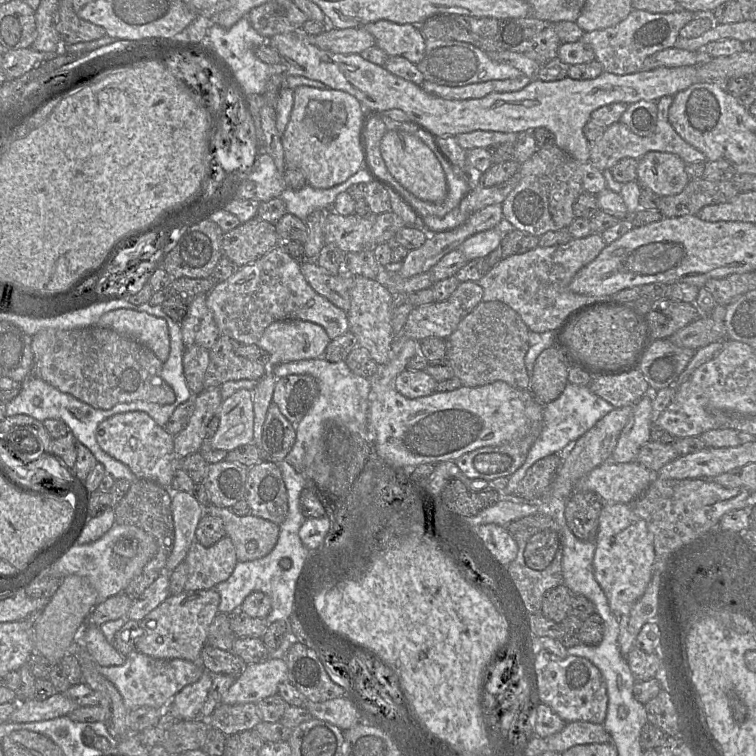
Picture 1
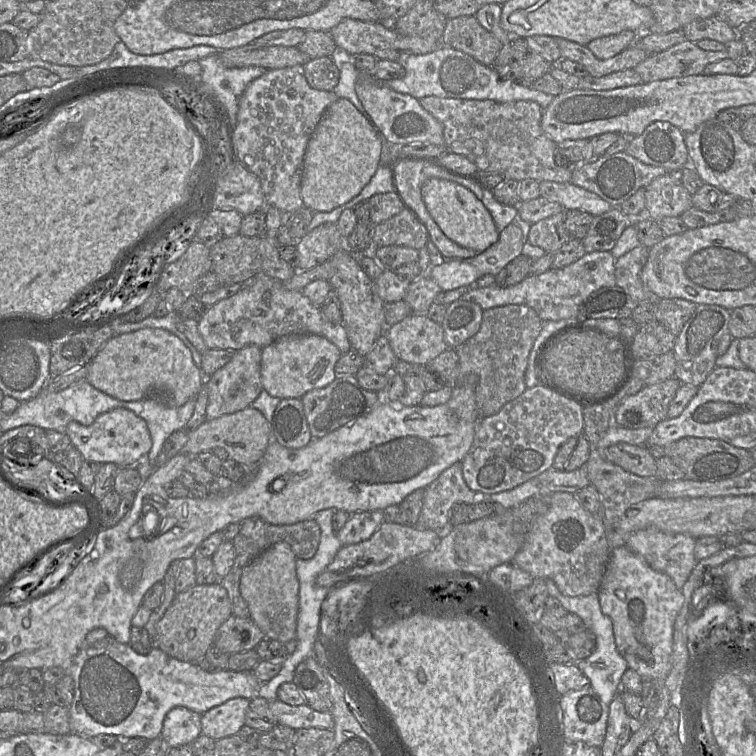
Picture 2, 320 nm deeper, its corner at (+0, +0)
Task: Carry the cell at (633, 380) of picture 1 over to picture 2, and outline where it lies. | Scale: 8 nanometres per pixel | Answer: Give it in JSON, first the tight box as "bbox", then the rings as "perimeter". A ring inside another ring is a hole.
{"bbox":[616,377,681,429],"perimeter":[[[672,377],[644,386],[616,408],[616,424],[626,429],[654,429],[659,422],[668,419],[669,406],[681,384],[676,377]]]}

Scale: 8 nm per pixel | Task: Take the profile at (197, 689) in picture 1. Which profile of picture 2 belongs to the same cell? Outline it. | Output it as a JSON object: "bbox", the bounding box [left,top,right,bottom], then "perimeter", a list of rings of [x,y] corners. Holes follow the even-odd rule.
{"bbox":[161,706,202,748],"perimeter":[[[182,706],[172,708],[164,718],[161,738],[169,748],[190,745],[202,734],[201,715]]]}

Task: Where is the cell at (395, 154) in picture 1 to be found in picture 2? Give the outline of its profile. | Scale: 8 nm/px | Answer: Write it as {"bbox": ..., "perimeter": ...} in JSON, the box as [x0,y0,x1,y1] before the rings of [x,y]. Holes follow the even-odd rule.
{"bbox":[421,178,499,253],"perimeter":[[[431,178],[423,184],[421,194],[431,217],[456,244],[481,253],[498,241],[499,232],[490,212],[466,187],[451,180]]]}

